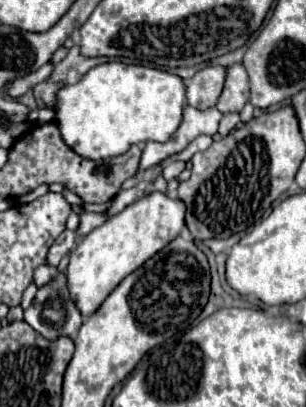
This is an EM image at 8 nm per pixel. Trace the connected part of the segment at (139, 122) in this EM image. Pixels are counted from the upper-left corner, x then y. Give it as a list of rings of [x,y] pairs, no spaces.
[[[107,62],[91,68],[77,84],[57,94],[57,124],[69,148],[89,160],[125,154],[139,142],[167,142],[183,120],[185,84],[165,70]]]

